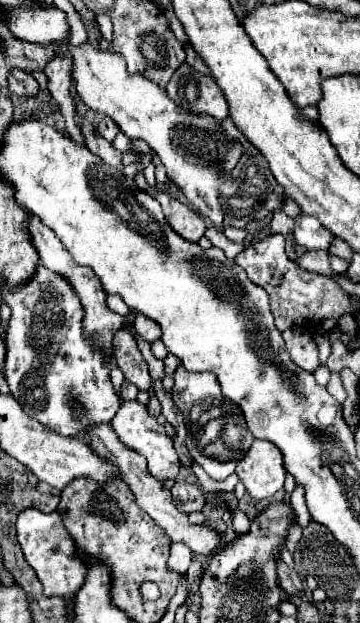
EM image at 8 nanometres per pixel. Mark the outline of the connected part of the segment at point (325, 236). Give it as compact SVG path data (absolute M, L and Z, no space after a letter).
M299 214L295 218L293 234L295 234L295 242L309 250L327 250L333 240L333 234L325 230L317 218L305 214Z

